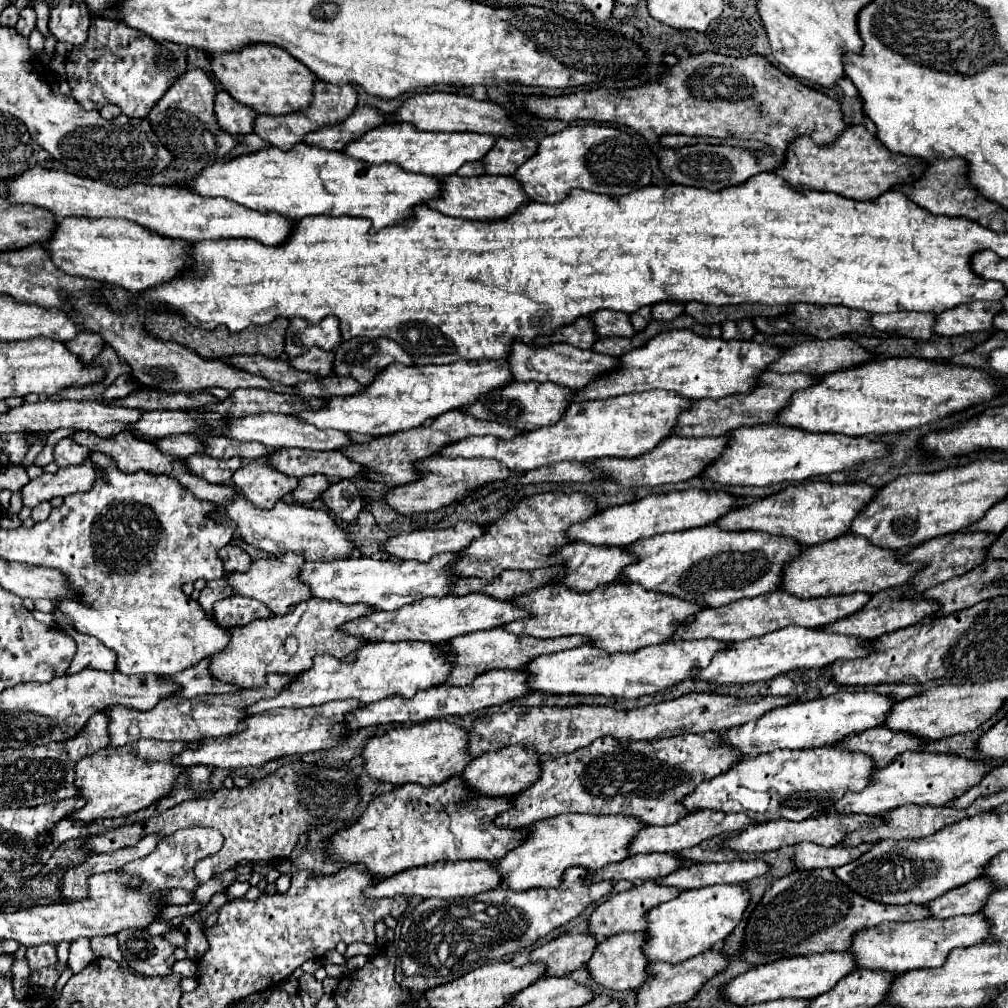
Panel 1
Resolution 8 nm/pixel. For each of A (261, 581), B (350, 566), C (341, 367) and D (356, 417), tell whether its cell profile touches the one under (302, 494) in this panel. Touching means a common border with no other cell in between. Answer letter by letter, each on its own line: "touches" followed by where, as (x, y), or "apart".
A: apart
B: apart
C: apart
D: apart

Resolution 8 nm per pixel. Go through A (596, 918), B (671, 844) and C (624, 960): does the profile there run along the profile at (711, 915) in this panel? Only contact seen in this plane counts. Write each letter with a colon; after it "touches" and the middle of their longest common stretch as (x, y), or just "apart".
A: touches (659, 905)
B: apart
C: touches (643, 945)

